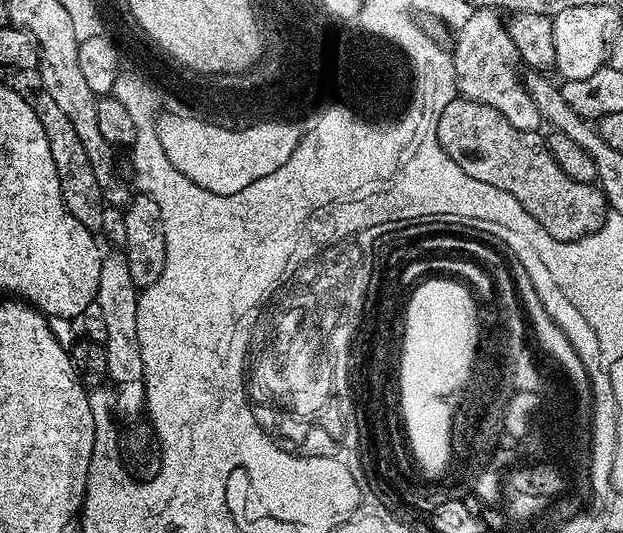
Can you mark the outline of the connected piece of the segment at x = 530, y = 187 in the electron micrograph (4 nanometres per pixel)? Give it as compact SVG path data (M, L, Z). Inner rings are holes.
M463 96L452 98L442 111L442 120L438 120L438 140L458 167L466 172L466 176L488 181L496 188L502 188L502 192L510 192L510 196L514 196L514 200L518 200L522 208L526 208L526 212L530 212L530 216L534 216L534 220L538 220L538 224L550 232L550 236L563 242L576 242L603 226L606 217L604 191L590 182L570 180L570 176L558 168L558 160L554 160L547 141L540 136L535 130L514 128L514 124L510 124L502 112Z

